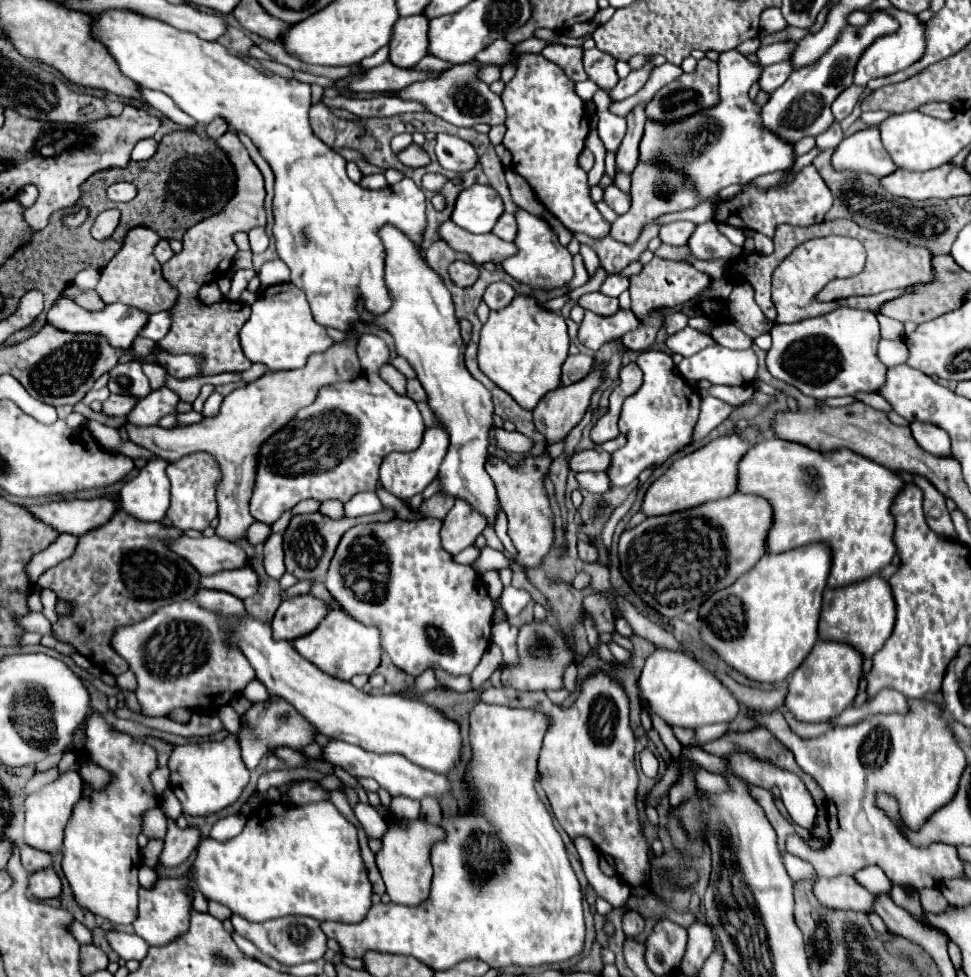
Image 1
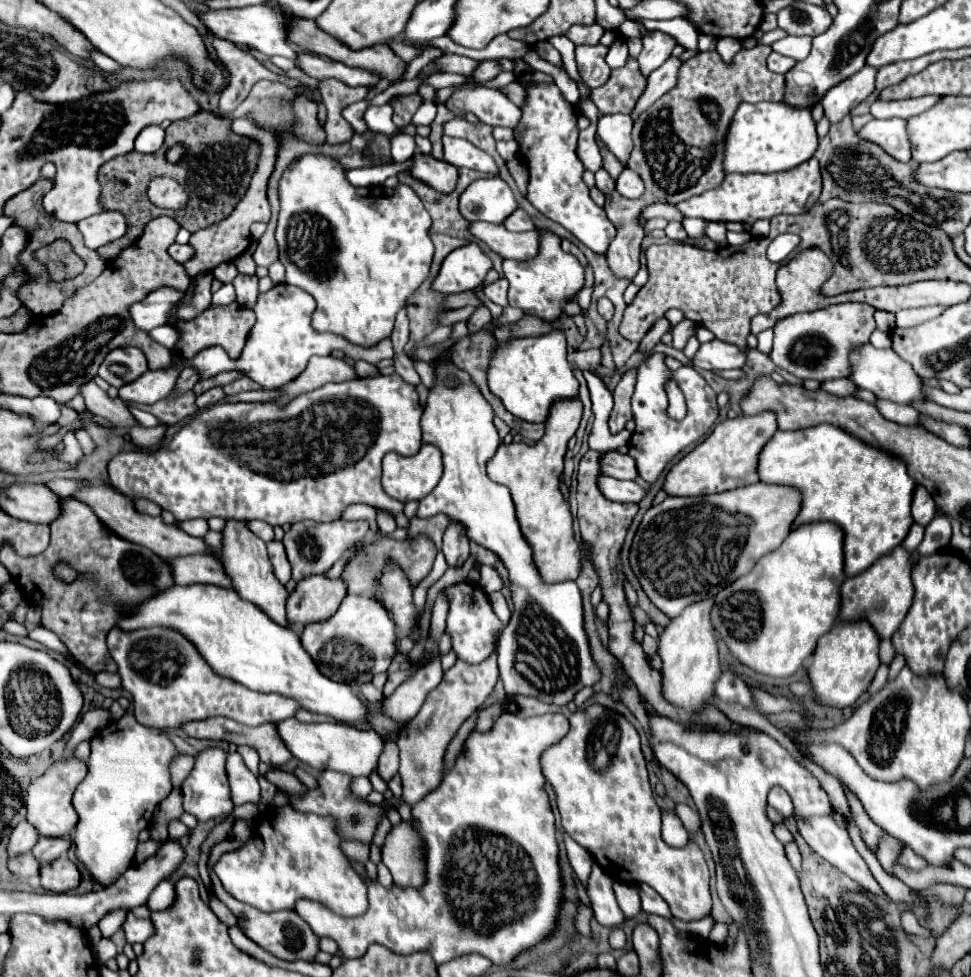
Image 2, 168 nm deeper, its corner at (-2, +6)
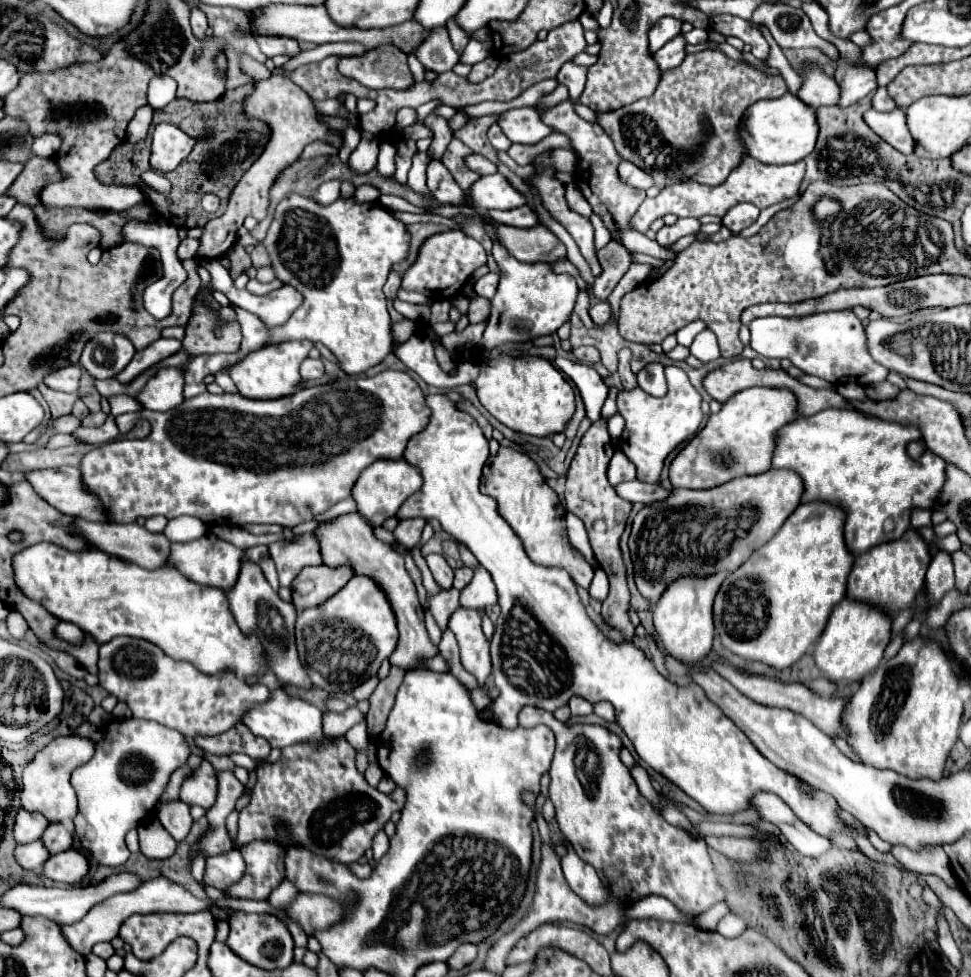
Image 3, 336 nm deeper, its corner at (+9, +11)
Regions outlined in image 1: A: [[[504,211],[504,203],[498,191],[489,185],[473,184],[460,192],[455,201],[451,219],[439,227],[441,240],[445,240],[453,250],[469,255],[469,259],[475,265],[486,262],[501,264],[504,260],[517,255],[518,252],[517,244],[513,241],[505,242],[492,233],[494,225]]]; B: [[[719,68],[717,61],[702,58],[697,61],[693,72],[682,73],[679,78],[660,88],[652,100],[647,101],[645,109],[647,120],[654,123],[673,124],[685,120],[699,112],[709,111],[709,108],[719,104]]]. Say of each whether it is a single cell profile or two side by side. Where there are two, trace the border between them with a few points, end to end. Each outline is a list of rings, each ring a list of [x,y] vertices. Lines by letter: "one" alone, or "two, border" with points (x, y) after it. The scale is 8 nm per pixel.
A: two, border (450, 219), (474, 233), (491, 233)
B: one

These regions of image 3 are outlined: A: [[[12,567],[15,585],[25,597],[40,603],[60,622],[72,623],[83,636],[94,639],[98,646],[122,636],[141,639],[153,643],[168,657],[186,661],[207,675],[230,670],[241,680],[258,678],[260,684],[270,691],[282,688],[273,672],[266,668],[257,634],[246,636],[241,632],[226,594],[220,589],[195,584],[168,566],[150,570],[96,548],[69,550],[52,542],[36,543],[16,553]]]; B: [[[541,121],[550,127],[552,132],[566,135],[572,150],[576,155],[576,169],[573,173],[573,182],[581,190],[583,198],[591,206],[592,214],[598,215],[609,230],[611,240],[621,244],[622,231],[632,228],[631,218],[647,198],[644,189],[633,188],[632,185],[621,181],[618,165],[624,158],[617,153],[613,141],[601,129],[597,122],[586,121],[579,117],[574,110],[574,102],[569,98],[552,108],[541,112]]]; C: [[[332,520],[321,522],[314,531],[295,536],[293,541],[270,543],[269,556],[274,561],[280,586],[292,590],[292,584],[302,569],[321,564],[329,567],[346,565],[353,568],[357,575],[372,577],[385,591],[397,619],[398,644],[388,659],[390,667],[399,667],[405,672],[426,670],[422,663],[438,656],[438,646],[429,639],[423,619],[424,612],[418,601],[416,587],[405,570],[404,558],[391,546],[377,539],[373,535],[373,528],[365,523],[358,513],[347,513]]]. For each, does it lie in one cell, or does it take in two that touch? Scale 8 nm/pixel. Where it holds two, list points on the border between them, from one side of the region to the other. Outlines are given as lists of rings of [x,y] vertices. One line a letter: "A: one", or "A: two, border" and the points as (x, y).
A: one
B: one
C: two, border (312, 532), (318, 544), (318, 550), (323, 563)

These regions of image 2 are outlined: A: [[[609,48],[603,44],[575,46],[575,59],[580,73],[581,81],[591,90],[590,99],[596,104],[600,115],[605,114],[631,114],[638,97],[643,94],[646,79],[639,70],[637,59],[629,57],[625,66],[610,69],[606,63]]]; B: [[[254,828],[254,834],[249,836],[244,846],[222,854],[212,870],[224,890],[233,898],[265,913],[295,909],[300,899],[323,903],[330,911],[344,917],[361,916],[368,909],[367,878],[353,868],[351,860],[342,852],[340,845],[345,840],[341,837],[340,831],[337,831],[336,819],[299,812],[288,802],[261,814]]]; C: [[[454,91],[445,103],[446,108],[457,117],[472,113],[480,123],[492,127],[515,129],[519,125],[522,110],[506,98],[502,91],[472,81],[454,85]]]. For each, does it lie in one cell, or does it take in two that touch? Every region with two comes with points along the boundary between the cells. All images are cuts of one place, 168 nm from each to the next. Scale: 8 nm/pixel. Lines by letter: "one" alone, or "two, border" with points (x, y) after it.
A: two, border (612, 69), (609, 77), (601, 85), (590, 89)
B: one
C: one

